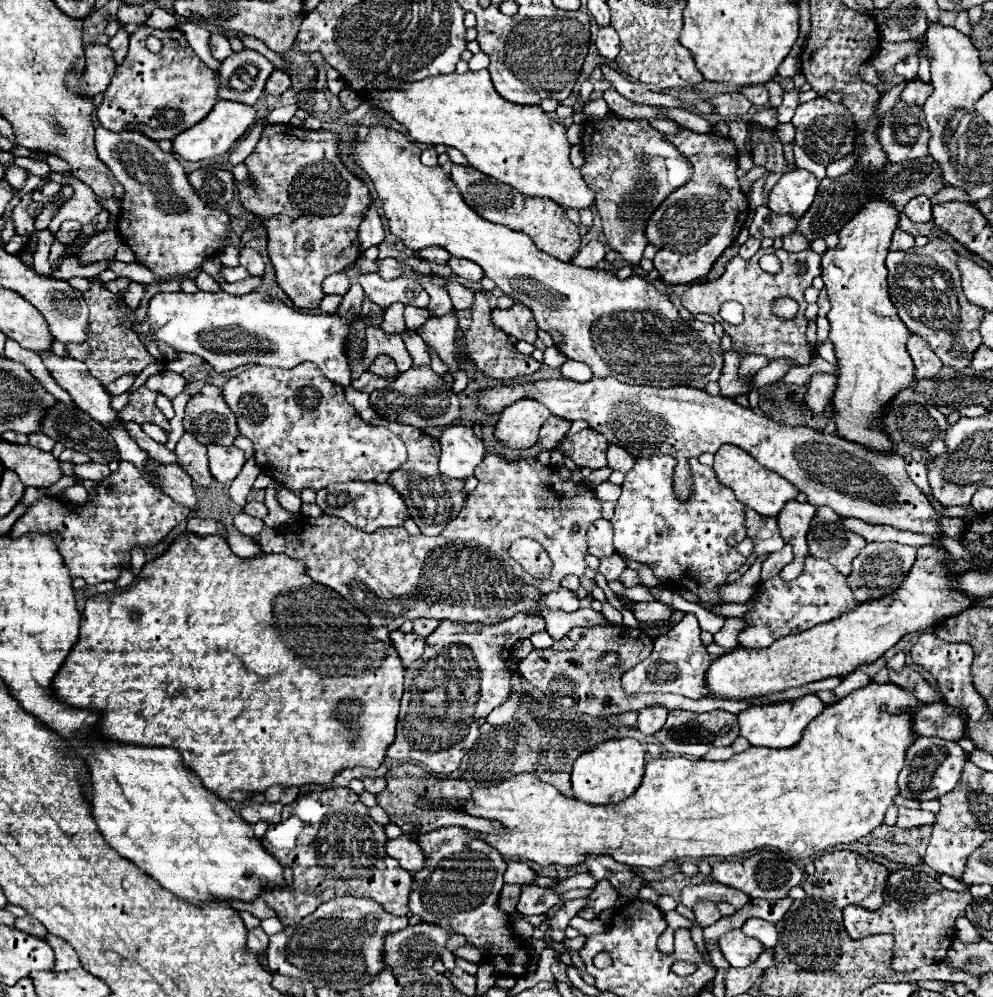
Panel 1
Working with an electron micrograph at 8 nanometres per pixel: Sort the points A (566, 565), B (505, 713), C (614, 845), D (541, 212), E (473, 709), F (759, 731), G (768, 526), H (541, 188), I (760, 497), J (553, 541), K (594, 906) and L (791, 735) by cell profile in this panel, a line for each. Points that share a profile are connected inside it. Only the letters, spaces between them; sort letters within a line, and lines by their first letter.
A J
B
C
D
E
F L
G
H
I
K

